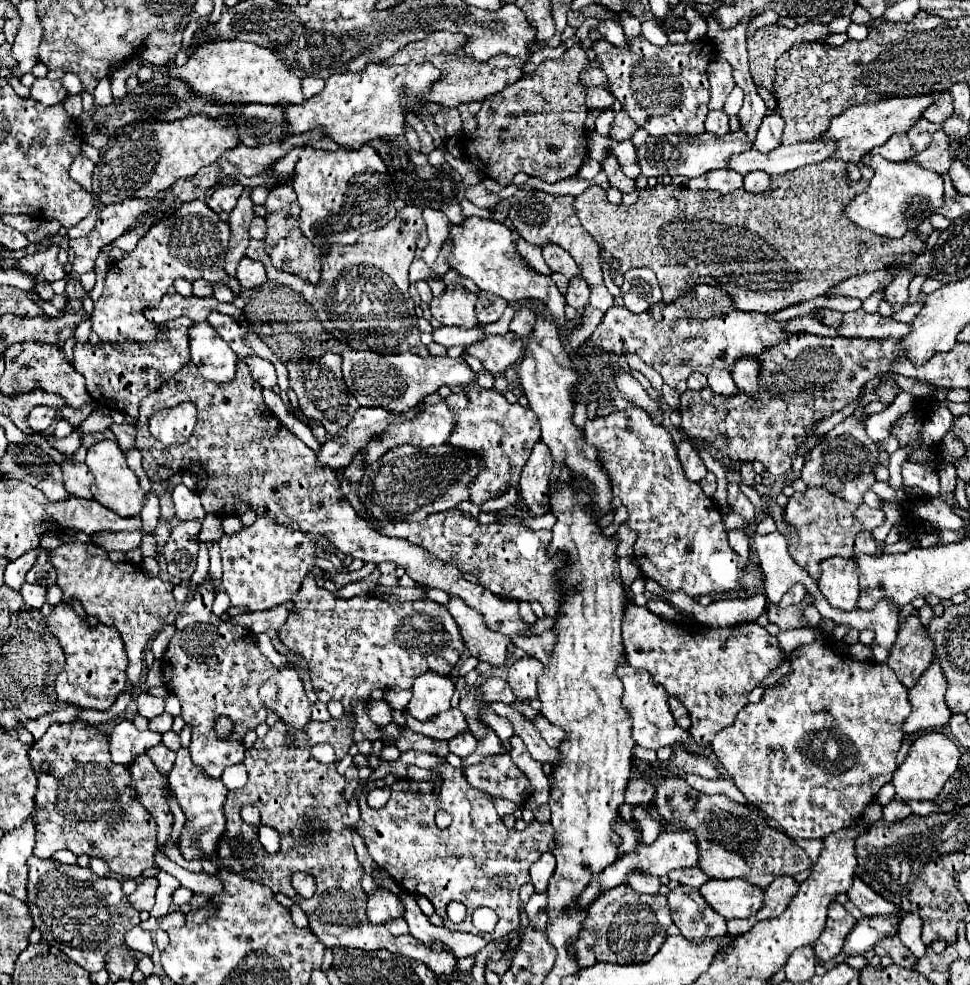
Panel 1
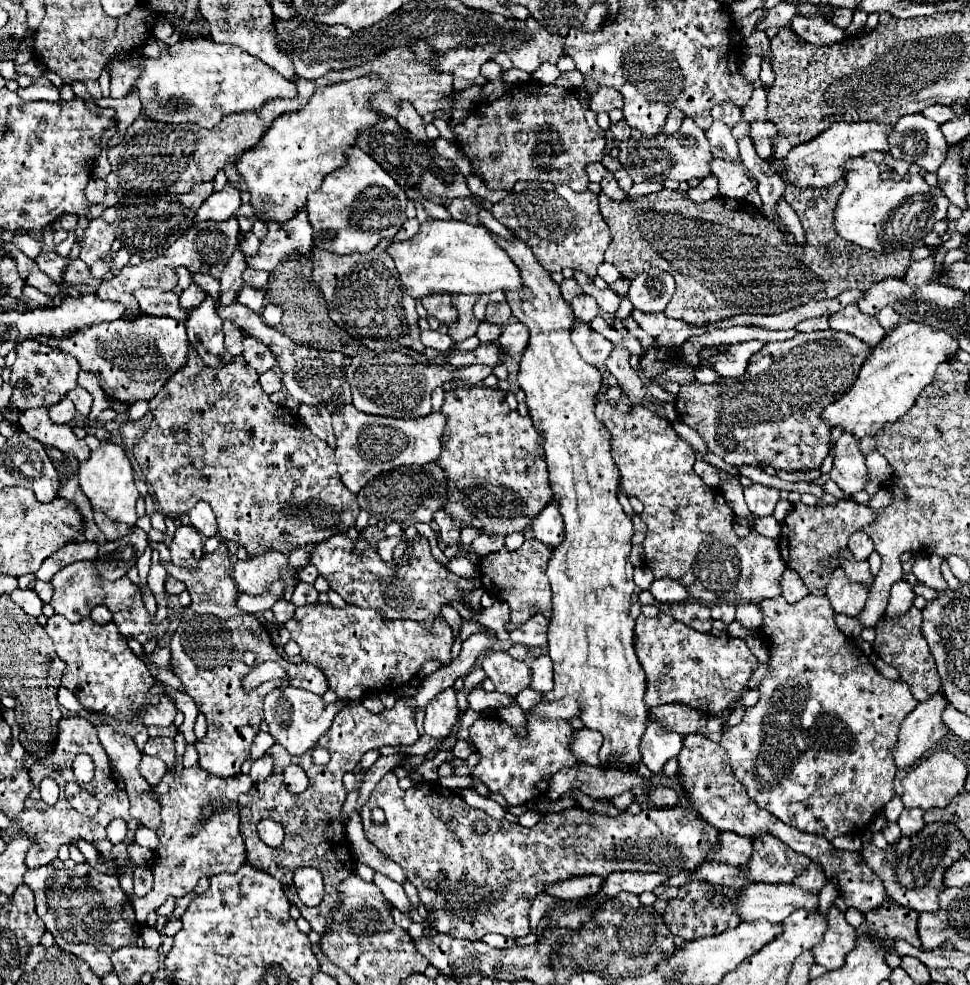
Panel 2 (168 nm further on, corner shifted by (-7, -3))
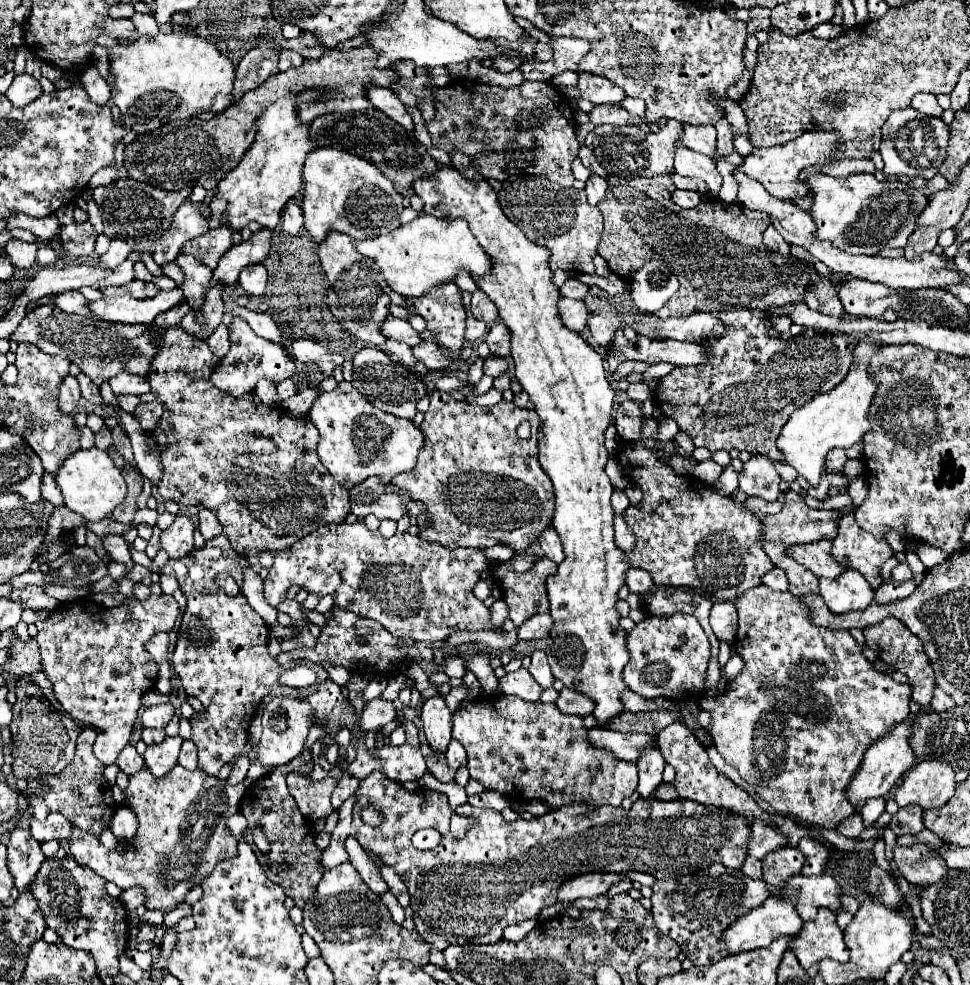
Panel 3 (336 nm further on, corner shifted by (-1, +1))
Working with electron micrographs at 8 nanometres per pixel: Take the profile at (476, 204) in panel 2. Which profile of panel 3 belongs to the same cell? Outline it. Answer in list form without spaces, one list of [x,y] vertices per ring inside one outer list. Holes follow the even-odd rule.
[[[440,165],[440,171],[438,171],[432,179],[418,179],[418,181],[414,183],[414,191],[416,191],[416,195],[420,195],[422,201],[424,201],[424,213],[432,213],[432,215],[438,215],[438,217],[444,217],[444,219],[452,219],[452,217],[454,217],[454,219],[456,219],[456,217],[466,219],[468,225],[470,225],[472,235],[478,239],[478,243],[482,245],[482,249],[488,251],[488,255],[492,257],[492,271],[490,271],[488,275],[482,275],[480,279],[476,279],[476,283],[478,283],[478,287],[484,289],[484,293],[496,303],[498,313],[500,313],[500,319],[506,323],[506,327],[508,327],[510,333],[512,333],[514,377],[518,379],[522,391],[528,393],[530,401],[534,403],[534,411],[536,411],[538,417],[542,419],[542,423],[540,423],[540,433],[538,433],[538,449],[540,449],[538,461],[540,461],[544,473],[550,477],[550,481],[552,481],[552,485],[554,485],[556,509],[554,509],[552,525],[554,525],[554,529],[556,529],[558,535],[560,535],[560,541],[562,541],[562,547],[564,547],[564,555],[566,555],[564,561],[558,565],[558,571],[556,571],[554,575],[550,575],[548,581],[546,581],[546,585],[548,585],[548,599],[550,599],[550,611],[548,611],[548,613],[550,613],[550,617],[554,619],[552,631],[550,631],[550,635],[548,635],[548,649],[546,649],[546,655],[548,655],[548,663],[550,663],[550,669],[552,669],[554,679],[560,679],[560,681],[564,683],[564,687],[568,687],[568,689],[572,689],[572,691],[576,691],[576,693],[582,693],[582,695],[590,697],[590,699],[594,701],[594,711],[592,711],[592,715],[594,715],[594,719],[598,721],[598,725],[604,727],[608,721],[612,721],[614,717],[618,717],[620,713],[626,711],[624,705],[622,705],[622,693],[626,693],[628,687],[626,687],[626,683],[624,683],[624,679],[622,679],[622,671],[624,671],[626,663],[630,661],[630,653],[628,653],[628,647],[626,647],[626,635],[628,635],[628,633],[620,627],[620,613],[618,613],[618,609],[616,609],[616,601],[618,601],[618,591],[620,591],[620,587],[624,585],[624,577],[626,577],[626,571],[630,569],[630,565],[628,565],[628,555],[626,555],[626,551],[618,549],[616,543],[614,543],[614,511],[612,511],[612,507],[610,507],[610,495],[612,495],[614,489],[612,489],[610,479],[608,479],[608,475],[606,475],[606,471],[604,471],[606,461],[608,461],[608,451],[606,451],[606,447],[604,447],[604,431],[606,431],[606,427],[608,427],[610,421],[612,421],[612,399],[614,399],[614,391],[612,391],[612,387],[610,387],[610,383],[608,383],[608,379],[606,379],[602,355],[600,355],[598,351],[594,351],[594,349],[582,339],[580,333],[570,331],[568,327],[564,327],[562,317],[560,317],[560,313],[558,313],[560,291],[558,291],[558,287],[552,283],[552,269],[548,267],[550,251],[546,251],[544,247],[538,247],[538,245],[534,245],[532,241],[528,241],[526,235],[502,213],[500,203],[498,203],[498,197],[496,197],[496,193],[494,193],[494,189],[488,185],[488,181],[480,179],[480,175],[476,175],[476,179],[466,179],[466,177],[460,175],[456,169],[446,167],[446,165]]]

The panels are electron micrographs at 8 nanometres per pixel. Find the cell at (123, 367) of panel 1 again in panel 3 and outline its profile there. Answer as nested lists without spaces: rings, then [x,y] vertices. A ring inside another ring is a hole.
[[[38,305],[26,313],[22,323],[18,325],[12,341],[38,345],[48,355],[70,357],[86,377],[90,377],[96,385],[112,379],[120,371],[128,371],[140,377],[148,377],[150,365],[162,349],[162,339],[154,333],[158,327],[154,325],[130,325],[130,323],[108,323],[94,321],[82,315],[68,315],[52,305]]]

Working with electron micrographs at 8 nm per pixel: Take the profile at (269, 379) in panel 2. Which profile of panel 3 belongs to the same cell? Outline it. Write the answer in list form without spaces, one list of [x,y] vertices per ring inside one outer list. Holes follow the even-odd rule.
[[[260,379],[260,381],[258,381],[258,385],[256,385],[256,395],[262,399],[264,405],[278,407],[278,401],[276,401],[276,385],[270,383],[268,379]]]

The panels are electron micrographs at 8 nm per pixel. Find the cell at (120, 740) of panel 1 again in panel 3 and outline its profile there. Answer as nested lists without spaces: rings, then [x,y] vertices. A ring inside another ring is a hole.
[[[166,737],[162,743],[152,743],[148,745],[146,753],[144,753],[144,761],[148,765],[148,769],[152,771],[154,777],[162,777],[166,775],[172,765],[176,765],[178,761],[178,753],[180,753],[180,745],[182,745],[182,737]]]

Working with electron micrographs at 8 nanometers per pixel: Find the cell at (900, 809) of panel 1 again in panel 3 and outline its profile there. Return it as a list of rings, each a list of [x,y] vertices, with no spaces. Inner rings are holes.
[[[920,805],[900,807],[898,813],[896,813],[896,815],[892,817],[892,821],[890,821],[890,829],[892,829],[896,835],[904,835],[904,833],[918,835],[918,833],[924,829],[922,813],[924,813],[924,809],[922,809]]]

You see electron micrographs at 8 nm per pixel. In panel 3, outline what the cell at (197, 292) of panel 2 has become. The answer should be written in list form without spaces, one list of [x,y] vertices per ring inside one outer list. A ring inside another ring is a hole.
[[[180,303],[178,307],[172,307],[172,309],[168,309],[168,311],[164,311],[164,313],[160,313],[156,319],[154,319],[154,323],[156,323],[156,327],[172,327],[172,325],[178,325],[180,323],[180,319],[188,313],[190,309],[188,309],[188,305],[186,303]]]

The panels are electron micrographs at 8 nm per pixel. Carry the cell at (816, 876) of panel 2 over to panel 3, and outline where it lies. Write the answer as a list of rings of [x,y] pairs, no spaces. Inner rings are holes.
[[[802,839],[798,849],[806,857],[806,863],[800,873],[802,875],[824,875],[824,871],[826,871],[824,867],[828,861],[828,849],[814,839]]]

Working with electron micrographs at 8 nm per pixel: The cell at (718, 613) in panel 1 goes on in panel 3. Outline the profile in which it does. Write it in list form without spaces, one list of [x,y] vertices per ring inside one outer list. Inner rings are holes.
[[[628,569],[626,585],[632,593],[640,593],[640,595],[648,595],[654,591],[654,581],[652,581],[650,573],[640,571],[640,569]]]

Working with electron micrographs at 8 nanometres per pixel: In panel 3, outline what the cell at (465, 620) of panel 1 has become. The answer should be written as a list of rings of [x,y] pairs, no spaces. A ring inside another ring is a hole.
[[[520,667],[514,673],[506,673],[502,679],[498,679],[498,687],[504,695],[518,695],[524,701],[538,701],[542,693],[542,687],[524,667]]]

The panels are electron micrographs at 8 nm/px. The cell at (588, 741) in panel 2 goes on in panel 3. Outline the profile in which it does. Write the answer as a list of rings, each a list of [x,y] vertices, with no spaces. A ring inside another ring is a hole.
[[[598,727],[588,729],[588,741],[592,747],[610,751],[612,755],[616,755],[618,759],[624,759],[624,761],[636,761],[640,747],[644,747],[644,743],[648,743],[648,739],[652,739],[652,735],[618,733],[618,731],[610,731],[610,729],[598,729]]]

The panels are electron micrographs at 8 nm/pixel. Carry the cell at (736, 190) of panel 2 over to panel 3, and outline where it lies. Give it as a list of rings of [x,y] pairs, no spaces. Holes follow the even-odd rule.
[[[678,147],[676,149],[676,161],[674,161],[674,171],[684,177],[698,177],[702,179],[712,193],[718,193],[722,187],[722,175],[718,173],[716,165],[712,159],[706,155],[700,155],[688,147]]]

